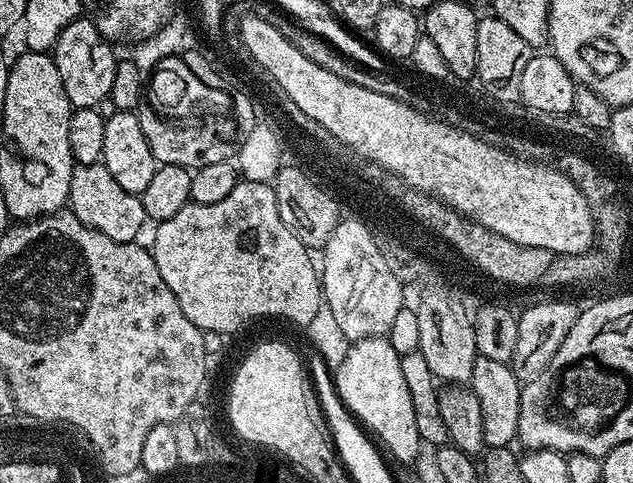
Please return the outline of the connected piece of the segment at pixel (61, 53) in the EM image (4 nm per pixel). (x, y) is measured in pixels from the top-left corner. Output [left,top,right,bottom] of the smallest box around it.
[54,18,118,109]

